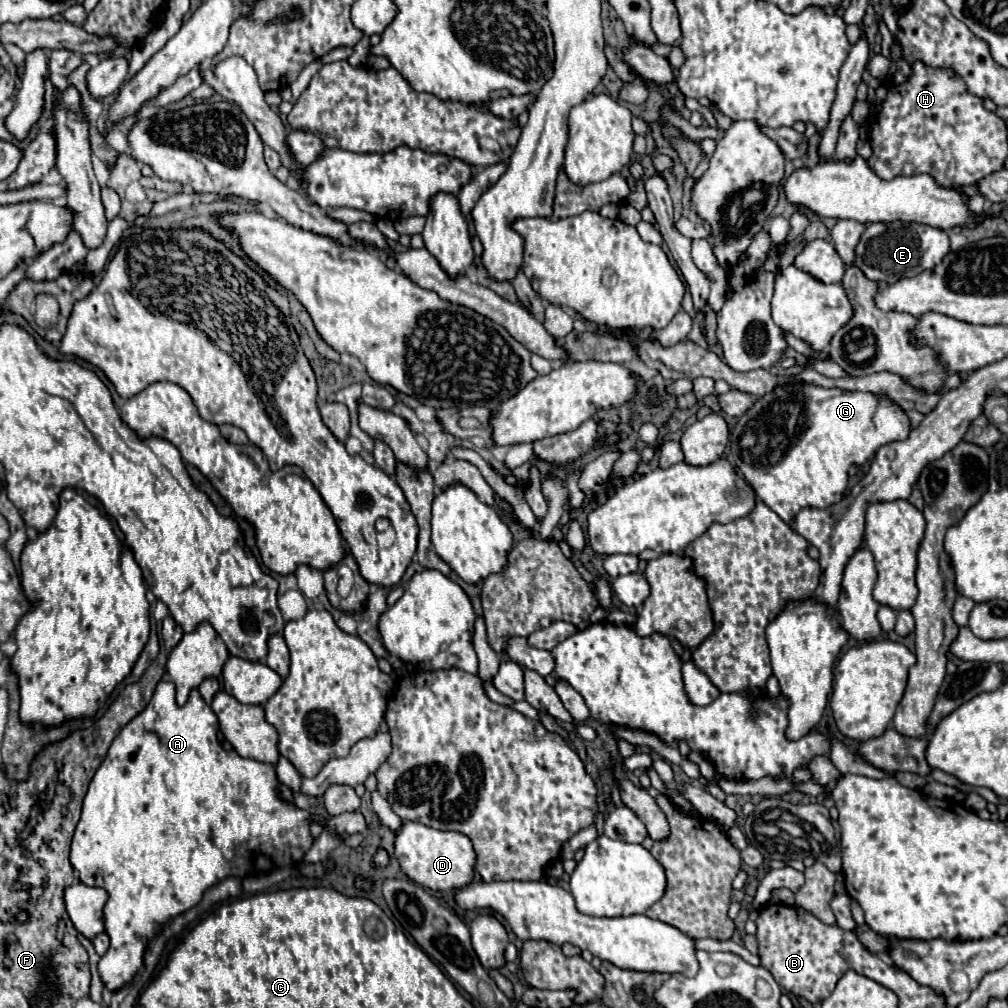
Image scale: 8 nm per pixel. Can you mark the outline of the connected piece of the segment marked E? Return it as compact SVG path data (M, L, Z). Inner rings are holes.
M870 223L856 247L856 263L868 279L886 281L888 285L916 277L918 273L932 269L950 251L950 239L942 229L920 223Z

